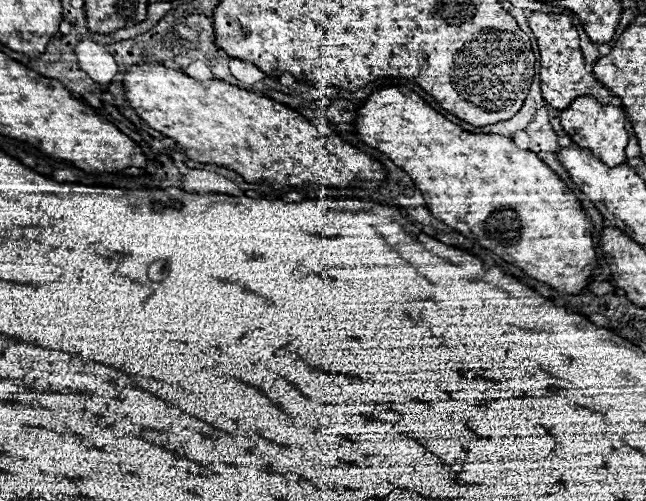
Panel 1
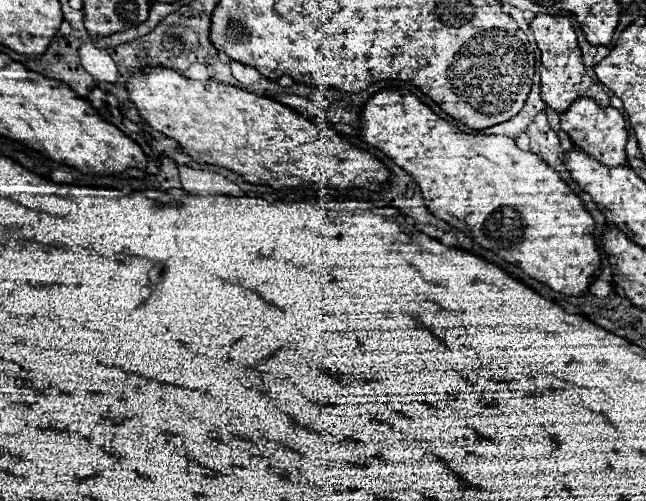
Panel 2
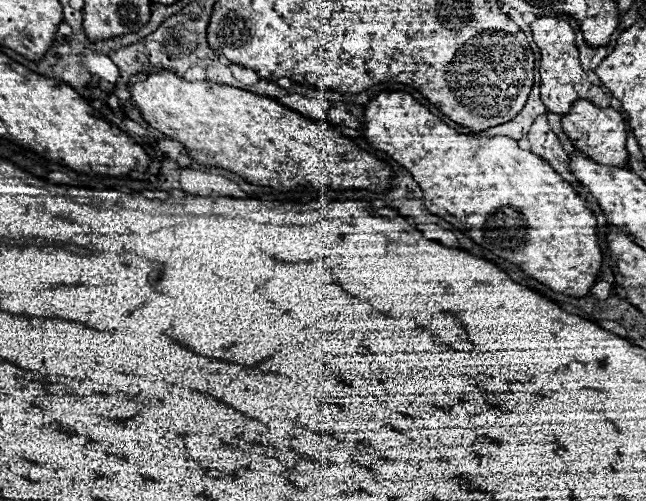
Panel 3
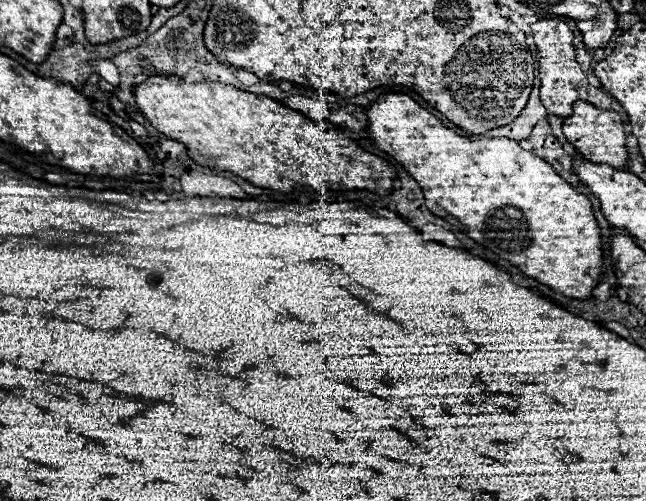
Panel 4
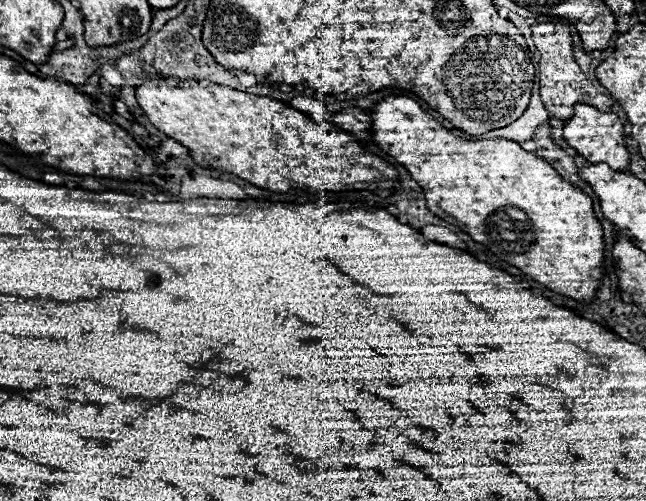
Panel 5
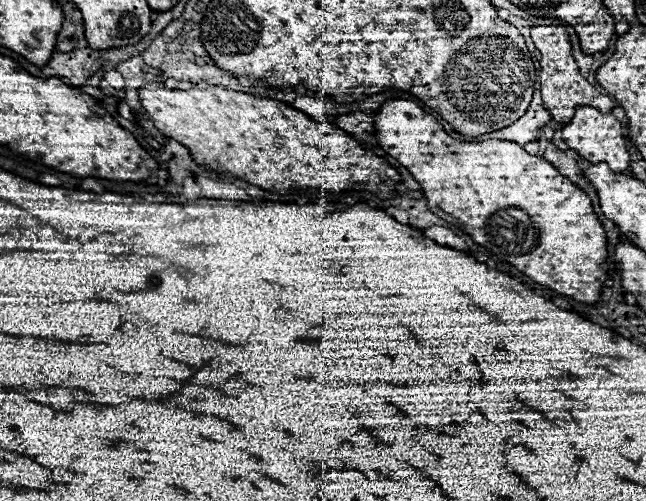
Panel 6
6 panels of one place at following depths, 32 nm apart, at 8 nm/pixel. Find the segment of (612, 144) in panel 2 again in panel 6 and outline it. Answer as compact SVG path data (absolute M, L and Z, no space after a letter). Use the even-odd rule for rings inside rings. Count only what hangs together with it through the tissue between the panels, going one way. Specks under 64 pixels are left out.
M576 106L574 118L562 128L562 138L572 150L576 150L590 164L606 162L610 166L610 170L614 170L614 172L626 172L628 170L630 152L628 152L626 140L622 136L622 124L610 112L602 114L592 106Z

